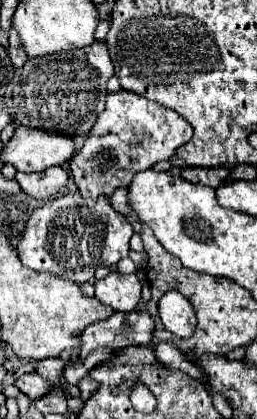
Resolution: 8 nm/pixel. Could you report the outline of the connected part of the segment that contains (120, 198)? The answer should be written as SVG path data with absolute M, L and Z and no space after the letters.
M119 188L117 192L113 192L113 194L109 196L109 202L111 202L111 206L113 206L117 212L121 212L123 216L131 216L131 210L129 210L129 206L127 206L127 188Z

